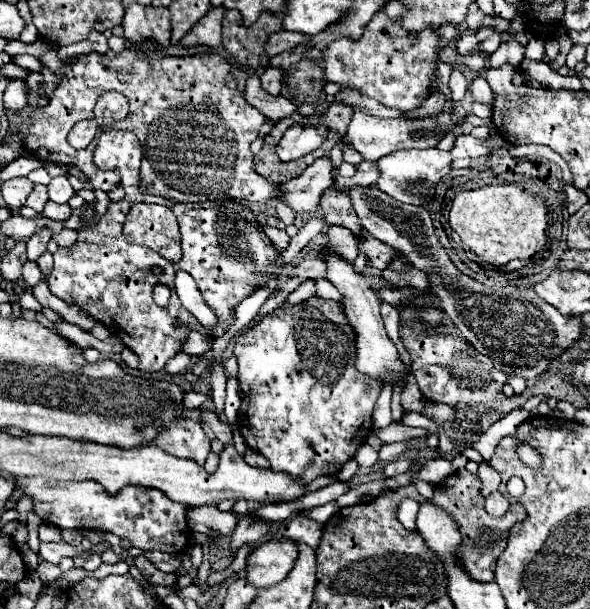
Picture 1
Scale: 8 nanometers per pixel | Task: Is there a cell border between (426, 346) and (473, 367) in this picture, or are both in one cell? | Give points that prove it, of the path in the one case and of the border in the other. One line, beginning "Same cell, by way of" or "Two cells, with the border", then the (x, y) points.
Same cell, by way of (430, 357)

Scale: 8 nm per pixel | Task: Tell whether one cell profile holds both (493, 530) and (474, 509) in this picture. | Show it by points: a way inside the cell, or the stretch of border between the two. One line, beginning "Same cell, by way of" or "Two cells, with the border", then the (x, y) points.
Same cell, by way of (491, 532), (477, 525)

